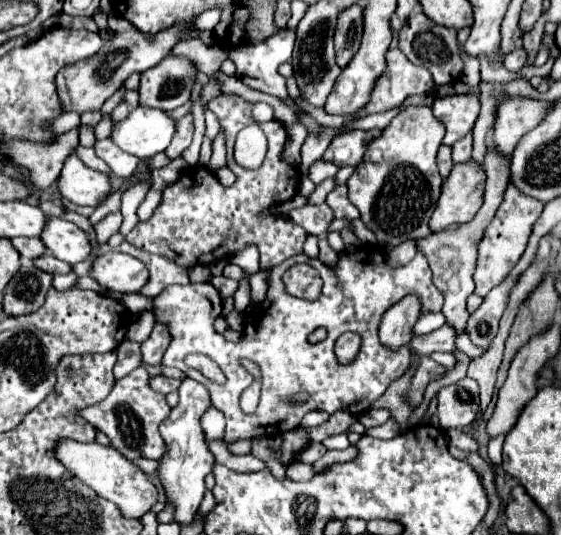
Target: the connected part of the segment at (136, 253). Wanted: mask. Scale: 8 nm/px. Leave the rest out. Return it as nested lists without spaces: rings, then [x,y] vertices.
[[[124,241],[120,245],[122,253],[128,253],[132,257],[140,257],[142,263],[150,269],[150,281],[148,285],[142,289],[142,293],[146,293],[148,297],[156,297],[160,294],[168,285],[186,285],[190,283],[188,279],[188,271],[184,267],[178,267],[176,263],[170,263],[166,261],[162,255],[152,255],[152,253],[146,253],[134,245],[130,245],[128,241]]]

